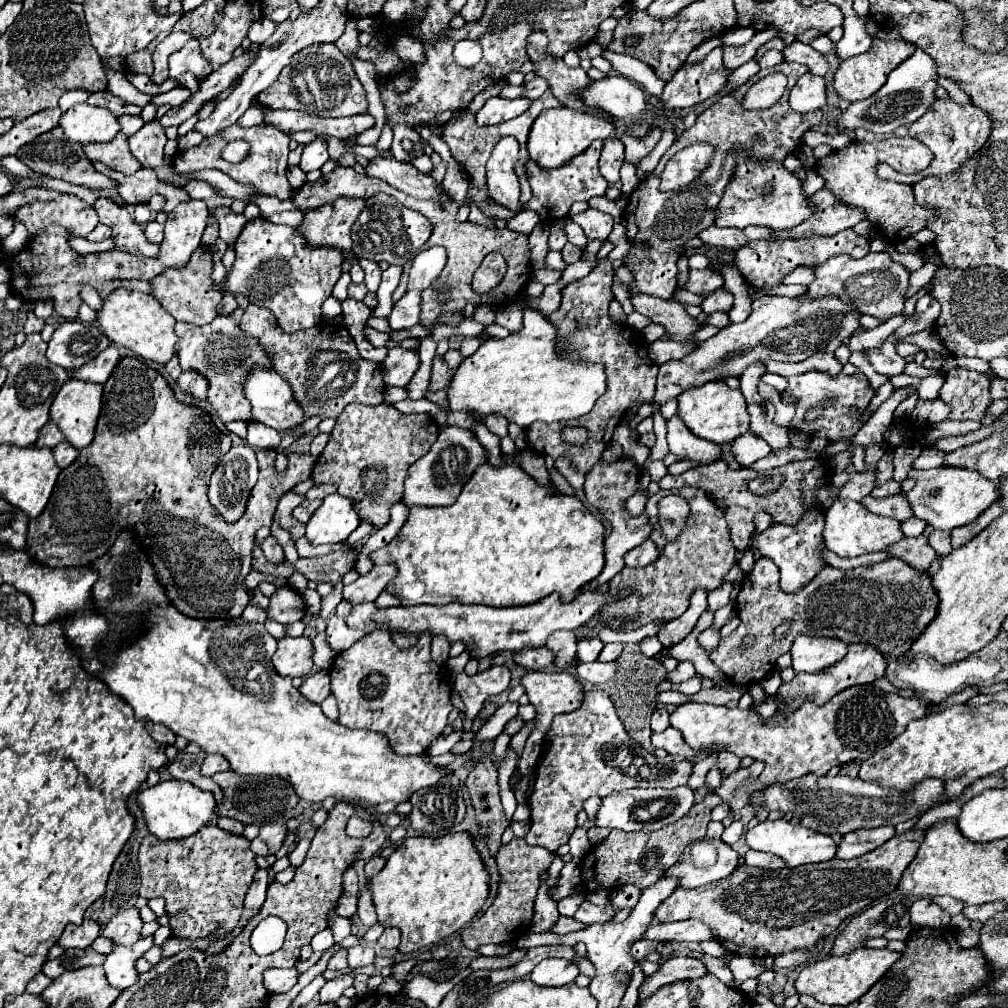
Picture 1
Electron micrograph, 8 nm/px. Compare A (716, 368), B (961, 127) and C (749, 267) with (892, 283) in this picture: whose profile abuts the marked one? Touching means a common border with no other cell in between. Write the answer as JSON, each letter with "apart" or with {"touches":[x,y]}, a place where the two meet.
{"A":{"touches":[839,298]},"B":"apart","C":{"touches":[842,254]}}

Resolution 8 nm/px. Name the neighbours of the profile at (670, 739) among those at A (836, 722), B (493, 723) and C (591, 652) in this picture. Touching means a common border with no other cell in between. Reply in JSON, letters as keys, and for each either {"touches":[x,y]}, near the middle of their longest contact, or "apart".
{"A":{"touches":[689,744]},"B":"apart","C":"apart"}

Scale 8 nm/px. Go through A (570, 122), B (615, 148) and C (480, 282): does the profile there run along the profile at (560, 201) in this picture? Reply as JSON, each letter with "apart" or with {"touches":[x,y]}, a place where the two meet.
{"A":{"touches":[566,160]},"B":{"touches":[598,164]},"C":"apart"}

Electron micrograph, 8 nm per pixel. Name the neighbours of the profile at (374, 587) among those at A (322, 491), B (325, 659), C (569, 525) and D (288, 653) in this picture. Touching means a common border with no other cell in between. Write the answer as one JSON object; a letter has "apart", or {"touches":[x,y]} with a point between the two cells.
{"A":"apart","B":"apart","C":{"touches":[397,570]},"D":"apart"}

